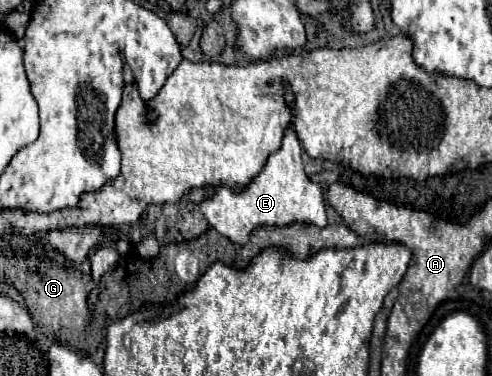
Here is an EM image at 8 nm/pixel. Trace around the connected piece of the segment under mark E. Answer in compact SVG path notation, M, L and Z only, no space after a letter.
M287 130L281 148L269 156L263 172L243 192L233 192L231 188L221 186L215 190L211 200L201 202L201 212L207 222L237 246L245 246L257 228L291 226L295 222L315 222L315 226L327 226L323 190L307 178L301 152L303 150L295 132Z

